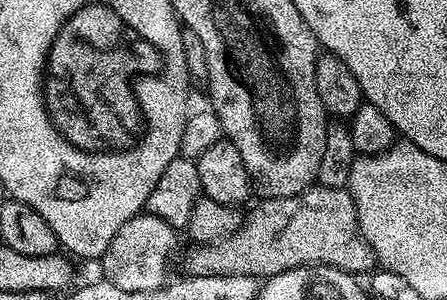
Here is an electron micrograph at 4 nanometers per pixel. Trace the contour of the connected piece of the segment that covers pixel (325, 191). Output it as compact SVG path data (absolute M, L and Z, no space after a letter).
M343 186L319 187L309 187L296 196L260 199L259 208L244 215L243 225L232 236L213 244L191 246L183 260L186 275L266 278L310 264L333 266L352 274L366 273L372 267L373 257L370 246L359 233L350 192Z

